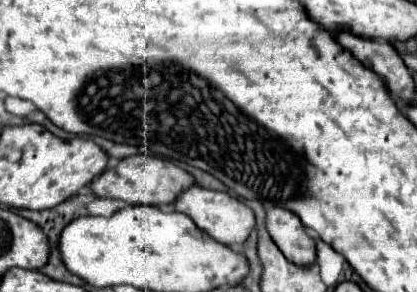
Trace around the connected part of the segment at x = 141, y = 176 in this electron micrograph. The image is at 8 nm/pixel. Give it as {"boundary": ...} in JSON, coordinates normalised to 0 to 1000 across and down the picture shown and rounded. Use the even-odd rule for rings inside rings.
{"boundary":[[[345,527],[297,541],[283,568],[259,575],[216,630],[221,658],[240,678],[273,678],[297,685],[307,699],[360,699],[360,705],[412,705],[417,678],[427,678],[456,637],[465,637],[460,596],[451,596],[446,582],[427,575],[403,548]]]}

